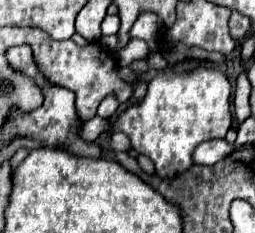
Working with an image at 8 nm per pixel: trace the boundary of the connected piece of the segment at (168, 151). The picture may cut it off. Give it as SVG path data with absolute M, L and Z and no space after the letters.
M198 66L188 72L164 70L164 74L154 74L148 82L146 98L136 104L124 108L112 122L96 118L98 124L84 124L80 128L80 136L86 142L94 142L100 132L124 132L132 148L156 164L156 174L160 178L176 178L192 166L192 152L204 140L224 138L230 124L230 82L224 72Z

